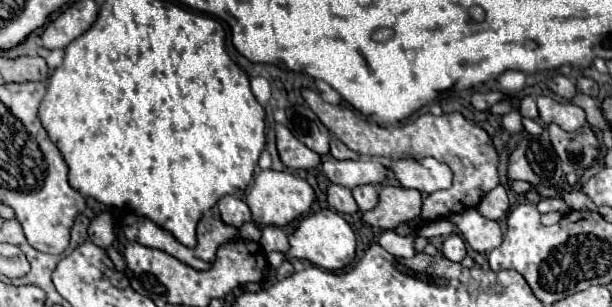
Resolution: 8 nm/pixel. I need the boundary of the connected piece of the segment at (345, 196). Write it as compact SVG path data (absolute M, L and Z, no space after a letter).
M331 184L327 188L327 202L341 214L355 214L359 212L353 196L351 196L351 190L345 188L345 186L339 186L339 184Z

